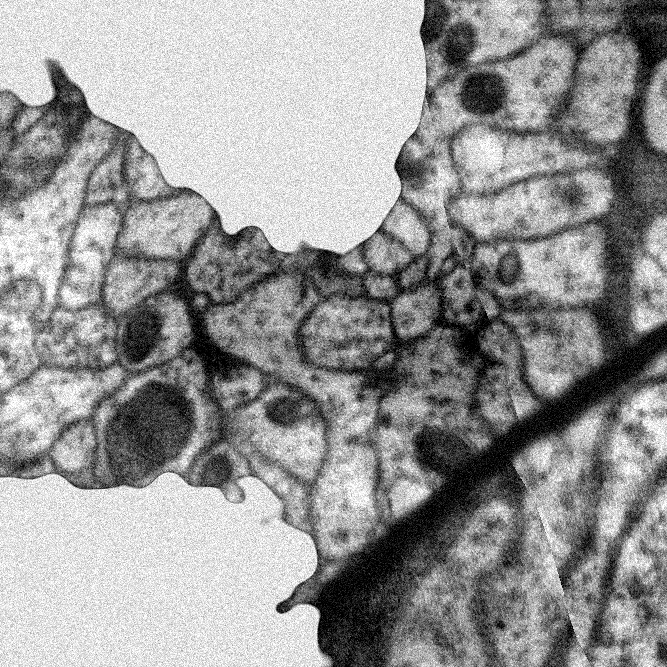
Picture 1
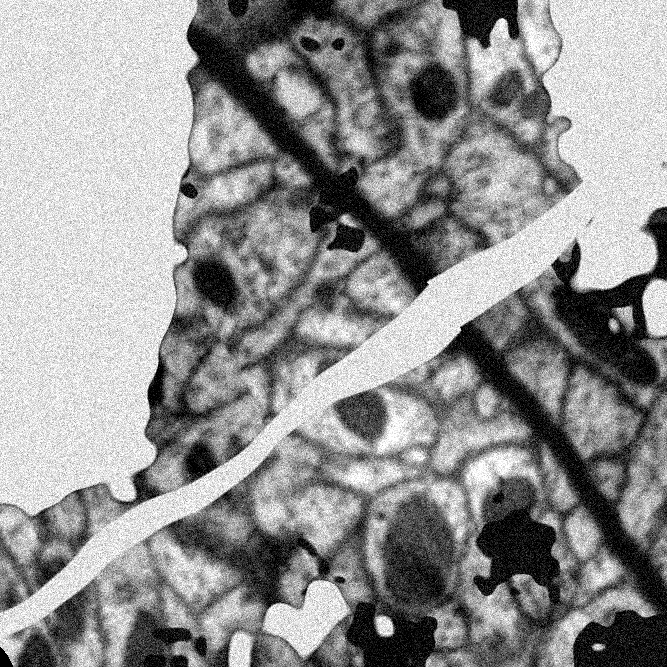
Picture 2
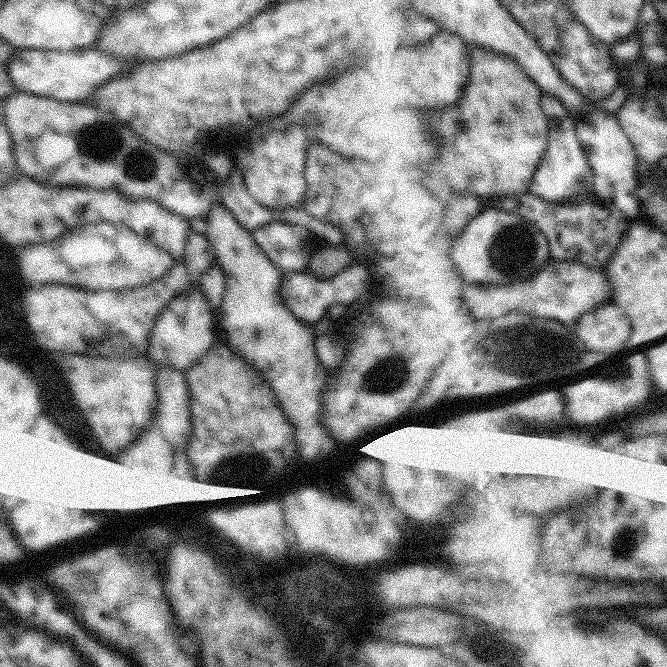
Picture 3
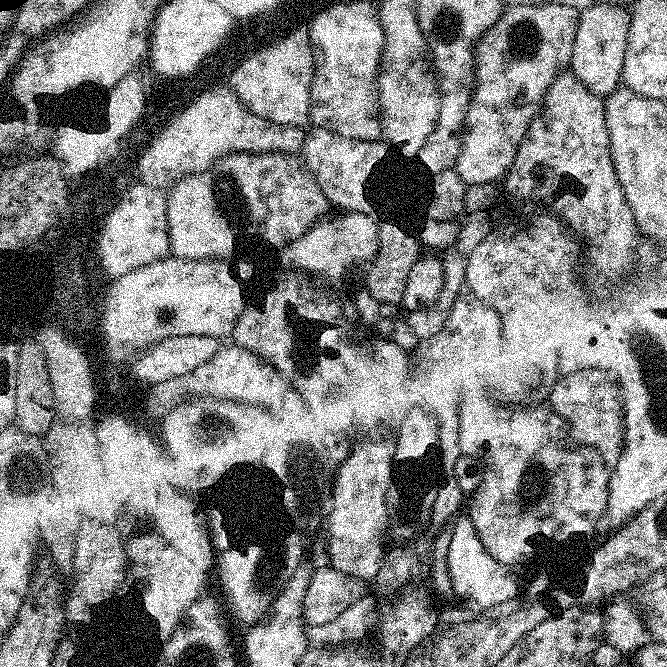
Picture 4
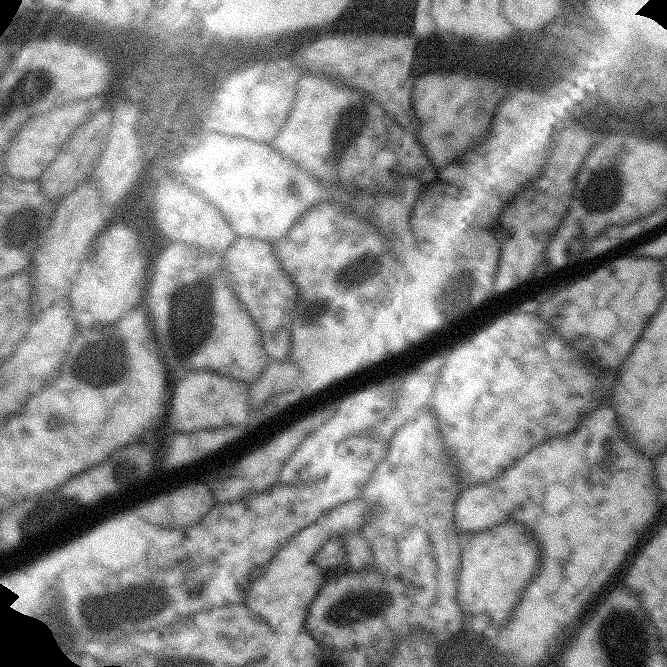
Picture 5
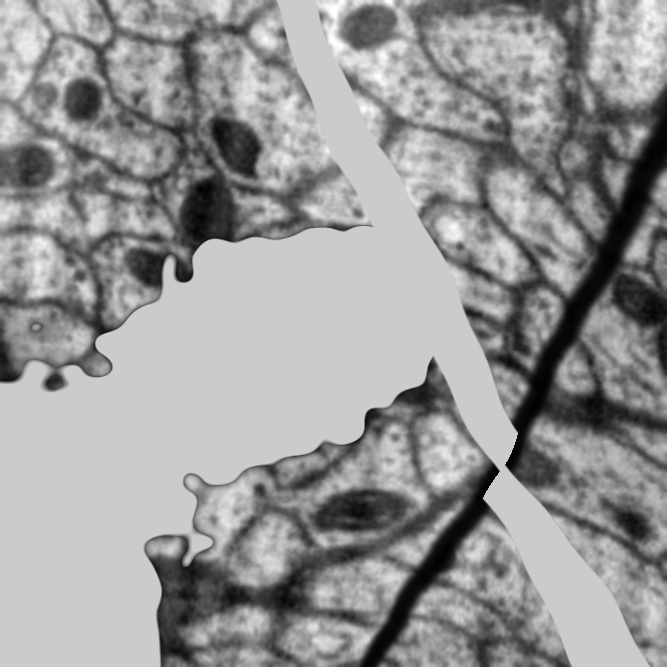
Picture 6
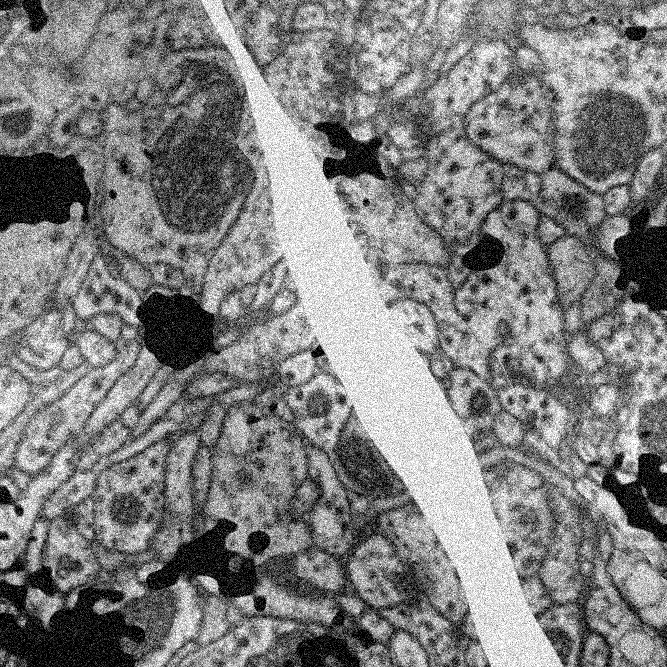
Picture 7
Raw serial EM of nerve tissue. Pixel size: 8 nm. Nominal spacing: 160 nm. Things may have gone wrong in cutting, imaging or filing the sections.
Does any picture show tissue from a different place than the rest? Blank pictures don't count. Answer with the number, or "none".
7

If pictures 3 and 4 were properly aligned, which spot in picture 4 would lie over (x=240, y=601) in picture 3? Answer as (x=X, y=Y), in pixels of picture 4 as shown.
(x=61, y=232)

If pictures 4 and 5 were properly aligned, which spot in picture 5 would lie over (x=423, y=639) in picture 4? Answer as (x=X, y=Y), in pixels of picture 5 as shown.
(x=218, y=602)

